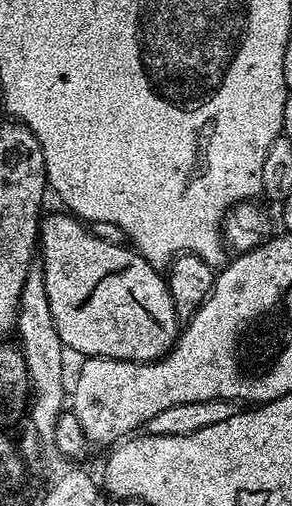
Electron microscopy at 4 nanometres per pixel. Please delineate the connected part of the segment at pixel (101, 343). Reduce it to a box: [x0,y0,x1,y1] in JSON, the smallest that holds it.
[38,211,178,361]

